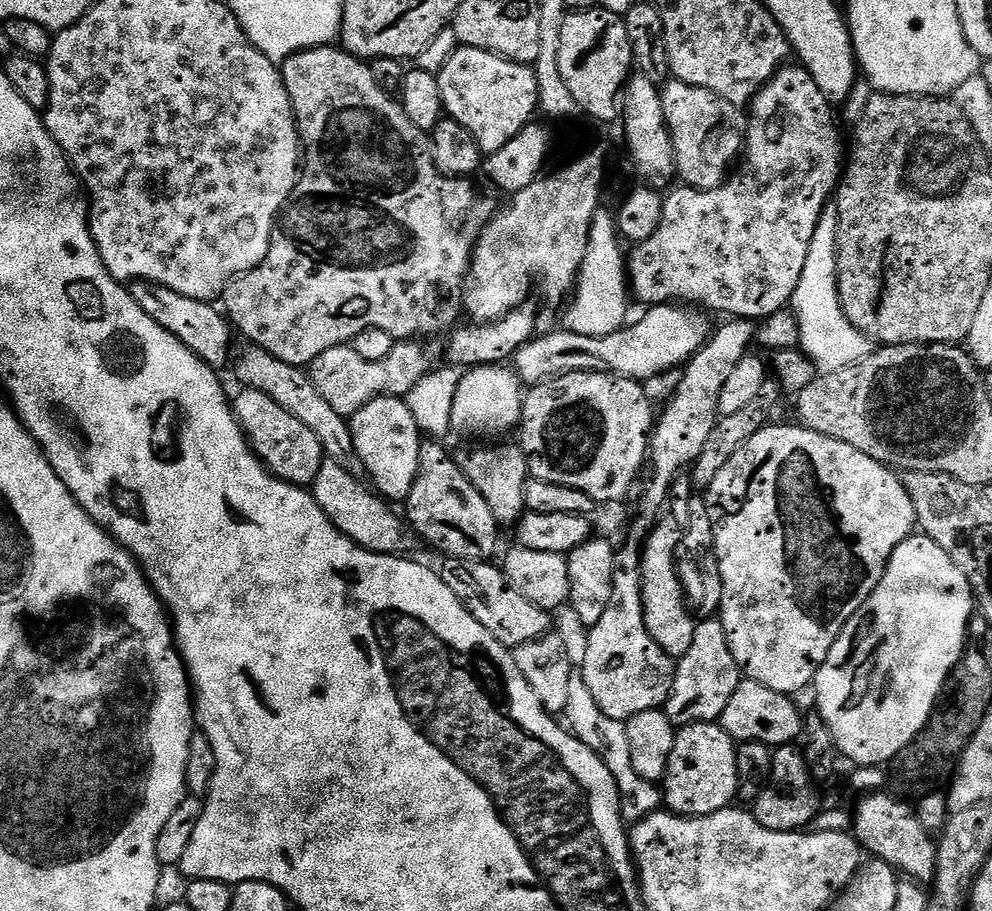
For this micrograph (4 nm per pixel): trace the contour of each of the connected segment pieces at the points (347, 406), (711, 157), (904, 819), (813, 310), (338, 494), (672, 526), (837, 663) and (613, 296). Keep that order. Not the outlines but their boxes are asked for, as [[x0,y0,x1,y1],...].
[[307,342,430,418],[662,78,745,191],[854,790,937,882],[790,202,874,376],[310,459,410,553],[640,478,698,658],[814,534,974,768],[567,210,630,338]]

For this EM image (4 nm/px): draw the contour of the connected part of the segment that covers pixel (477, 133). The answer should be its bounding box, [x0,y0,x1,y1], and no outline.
[436,46,538,153]

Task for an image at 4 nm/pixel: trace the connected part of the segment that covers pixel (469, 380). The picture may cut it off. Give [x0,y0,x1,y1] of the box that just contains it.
[451,366,524,438]

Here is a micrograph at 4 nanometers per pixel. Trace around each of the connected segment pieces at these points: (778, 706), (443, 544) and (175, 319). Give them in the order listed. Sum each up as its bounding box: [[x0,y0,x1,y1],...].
[[718,679,802,750],[406,442,500,561],[130,280,233,370]]

